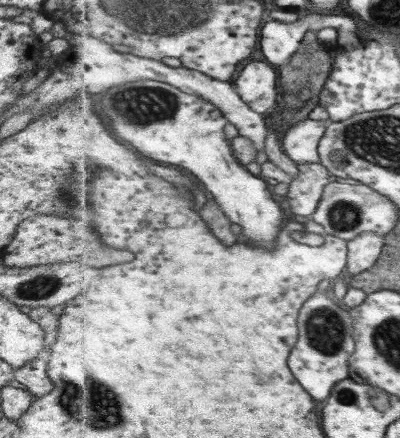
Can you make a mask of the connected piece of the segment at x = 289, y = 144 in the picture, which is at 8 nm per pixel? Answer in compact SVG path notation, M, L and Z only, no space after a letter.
M305 118L293 125L284 135L282 144L287 155L300 163L319 163L319 146L330 121Z

